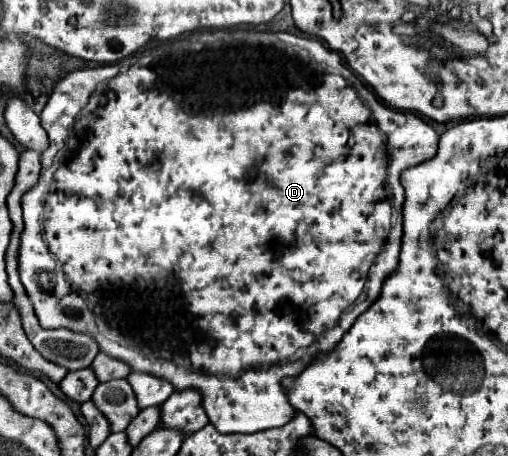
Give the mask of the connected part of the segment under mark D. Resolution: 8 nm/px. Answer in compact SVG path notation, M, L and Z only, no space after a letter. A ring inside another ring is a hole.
M214 30L214 32L198 32L198 34L194 32L194 34L186 36L184 40L158 42L158 46L152 46L148 52L150 52L150 54L146 54L146 50L144 50L140 56L138 56L138 54L132 54L130 58L126 58L126 60L122 60L122 62L108 64L111 66L98 66L96 68L74 70L74 72L66 74L62 80L56 82L56 86L54 86L54 90L52 90L52 94L50 94L50 98L48 98L48 102L46 102L46 106L44 106L44 110L42 110L42 114L40 114L42 128L46 130L48 142L50 142L48 148L46 148L46 152L42 152L42 156L40 156L40 160L42 160L42 172L46 172L46 170L52 166L54 156L58 156L58 160L61 162L60 166L58 166L58 170L54 172L52 186L50 186L50 194L46 194L46 198L42 196L42 192L40 192L36 186L30 188L30 190L22 196L24 230L22 230L22 236L20 236L20 252L18 252L20 282L22 282L24 288L26 288L26 294L28 294L30 302L32 302L32 306L34 306L36 318L38 318L38 322L40 322L42 328L68 328L68 330L78 332L78 334L88 334L88 336L92 336L92 338L98 342L100 352L104 352L104 354L108 354L108 356L112 356L112 358L116 358L116 360L126 362L134 372L146 372L146 374L152 374L152 376L156 376L156 378L168 380L168 382L174 386L174 390L186 390L186 388L198 390L198 392L202 394L202 408L204 408L204 412L208 414L210 424L212 424L218 432L222 432L222 434L252 434L252 432L276 428L276 426L284 426L284 424L288 424L288 422L296 416L296 408L290 404L290 400L288 400L288 396L286 396L286 390L282 388L282 380L284 380L284 378L294 378L294 376L298 376L298 372L302 372L318 354L332 352L332 348L340 342L340 338L344 336L344 332L348 332L348 328L350 328L352 322L358 318L358 314L362 314L364 310L368 310L368 308L372 306L372 302L380 296L382 282L396 270L396 266L398 266L398 254L400 254L400 238L402 238L402 204L404 204L404 188L400 186L400 174L402 174L406 168L416 166L416 164L420 164L420 162L424 162L424 160L430 160L430 158L436 154L436 150L438 150L438 132L436 132L432 126L428 126L420 116L416 116L416 114L412 114L412 112L400 112L400 110L394 110L394 108L384 106L364 84L360 84L360 80L354 78L352 70L346 68L346 66L342 64L342 58L338 60L338 54L336 54L336 52L324 48L320 42L316 42L316 40L312 40L312 38L300 38L300 36L294 36L294 34L288 34L288 32ZM50 252L62 262L62 268L64 268L66 274L62 272L58 260L56 260ZM66 276L68 276L68 280L70 280L76 288L80 288L80 290L84 290L84 288L86 288L86 290L88 290L88 288L94 288L94 292L84 292L82 298L86 298L88 302L92 302L92 308L94 308L94 312L96 312L98 316L92 316L92 312L86 308L86 304L84 304L84 300L78 296L78 292L74 292L74 288L72 288L72 284L66 280ZM96 324L98 324L98 328L100 328L102 332L106 332L106 336L112 336L112 338L118 340L120 344L128 344L128 346L132 346L132 348L126 348L126 346L120 346L118 342L108 340L104 334L98 332ZM146 356L154 356L156 362L150 362ZM280 360L286 360L286 364L278 364L278 368L256 368L256 366L272 366L272 364L276 364L276 362L280 362Z

